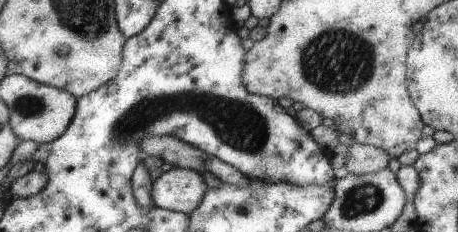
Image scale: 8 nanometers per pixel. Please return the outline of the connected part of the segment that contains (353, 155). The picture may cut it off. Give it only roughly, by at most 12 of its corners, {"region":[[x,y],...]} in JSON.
{"region":[[355,143],[346,166],[366,175],[385,170],[393,157],[384,148]]}

